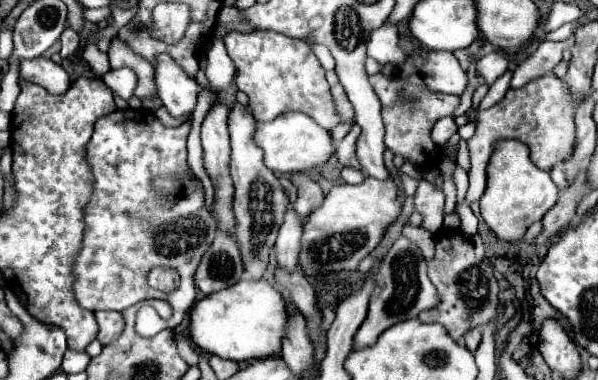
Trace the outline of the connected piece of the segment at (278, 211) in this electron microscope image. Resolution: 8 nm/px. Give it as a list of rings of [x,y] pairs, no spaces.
[[[234,101],[228,111],[228,127],[230,127],[230,139],[232,139],[232,161],[230,171],[236,187],[234,197],[234,215],[238,221],[236,227],[236,241],[242,253],[244,267],[252,279],[258,279],[266,271],[268,263],[268,251],[276,243],[278,229],[282,225],[282,217],[286,213],[288,195],[278,183],[276,175],[264,165],[262,149],[254,145],[254,123],[256,119],[252,113],[246,111],[246,105]]]

